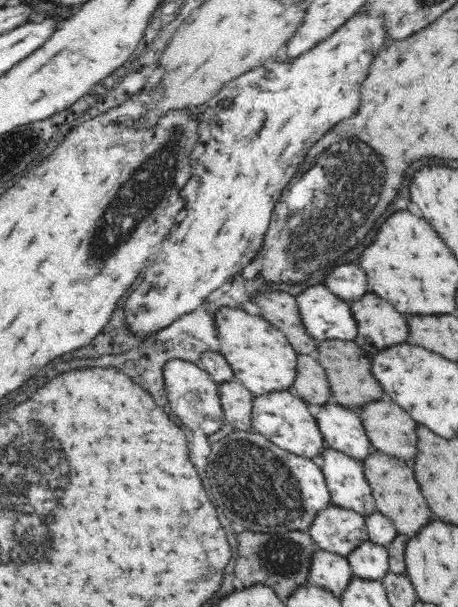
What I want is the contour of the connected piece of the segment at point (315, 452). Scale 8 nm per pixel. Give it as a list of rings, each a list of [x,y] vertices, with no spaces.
[[[291,389],[255,395],[251,406],[252,432],[263,435],[277,447],[305,458],[319,456],[326,449],[319,425],[309,412],[307,403],[294,394]]]

